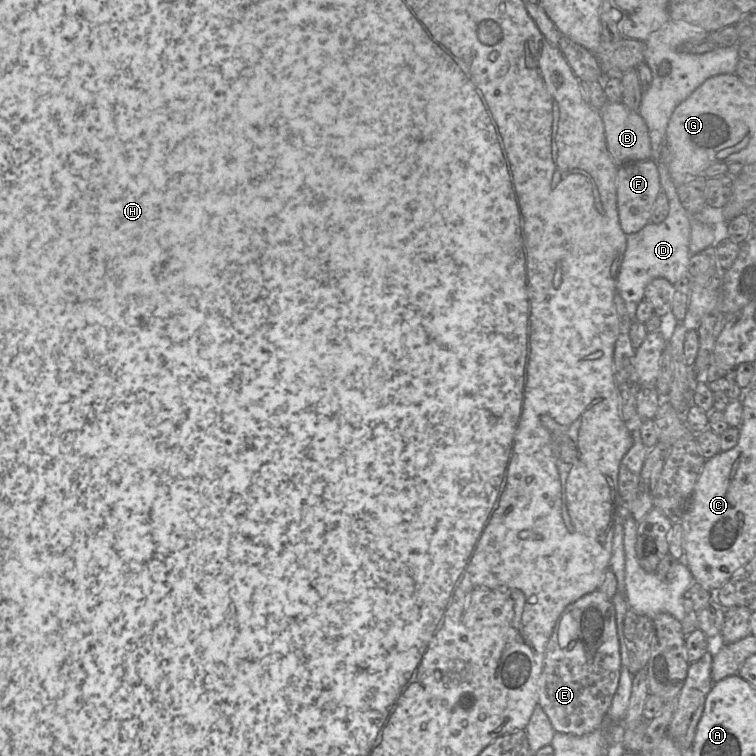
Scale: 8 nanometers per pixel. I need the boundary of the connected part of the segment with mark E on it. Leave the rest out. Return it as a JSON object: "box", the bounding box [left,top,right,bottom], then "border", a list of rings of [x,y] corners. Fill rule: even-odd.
{"box":[538,590,621,735],"border":[[[599,590],[592,591],[568,605],[558,618],[548,647],[546,648],[543,668],[538,681],[538,705],[540,705],[548,716],[556,732],[584,735],[598,729],[611,705],[612,699],[618,687],[621,672],[620,643],[617,636],[615,610],[612,600]]]}

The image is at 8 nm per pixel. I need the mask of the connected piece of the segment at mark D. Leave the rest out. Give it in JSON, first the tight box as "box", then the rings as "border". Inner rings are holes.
{"box":[617,158,691,321],"border":[[[660,158],[656,164],[662,192],[669,201],[668,216],[662,223],[649,223],[639,232],[627,236],[626,250],[617,276],[617,291],[632,321],[635,321],[638,305],[645,299],[645,288],[653,279],[664,278],[674,285],[688,274],[690,264],[691,218],[682,206],[677,186],[670,177],[669,163],[664,163]]]}

